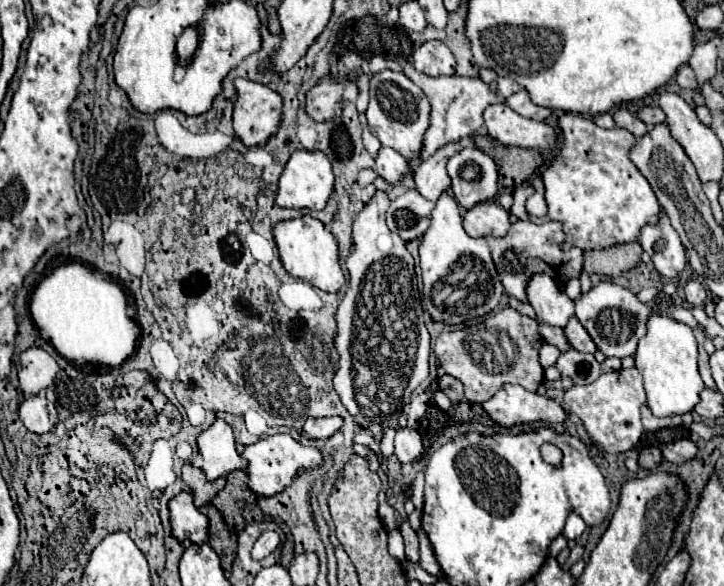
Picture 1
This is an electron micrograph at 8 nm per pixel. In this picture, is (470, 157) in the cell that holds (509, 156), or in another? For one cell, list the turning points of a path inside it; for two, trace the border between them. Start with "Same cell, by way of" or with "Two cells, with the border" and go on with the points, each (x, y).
Two cells, with the border (469, 141), (473, 142), (486, 155), (489, 155), (494, 160), (495, 166), (498, 166), (498, 185), (500, 189)

